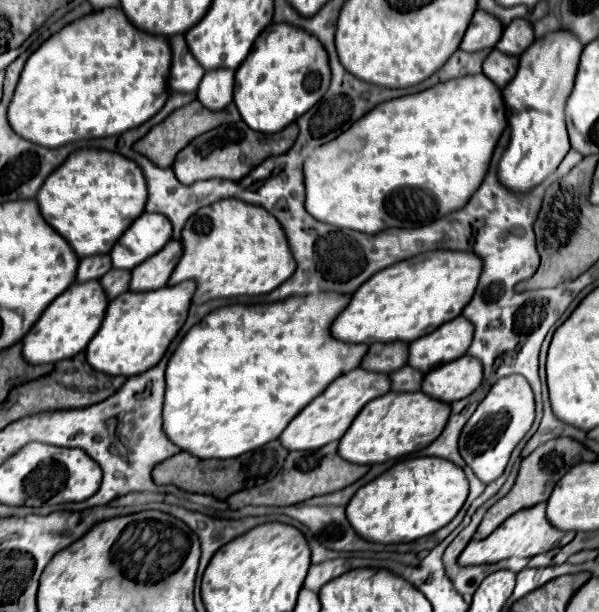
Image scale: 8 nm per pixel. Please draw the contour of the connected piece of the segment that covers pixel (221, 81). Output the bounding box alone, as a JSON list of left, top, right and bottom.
[197,68,235,110]

